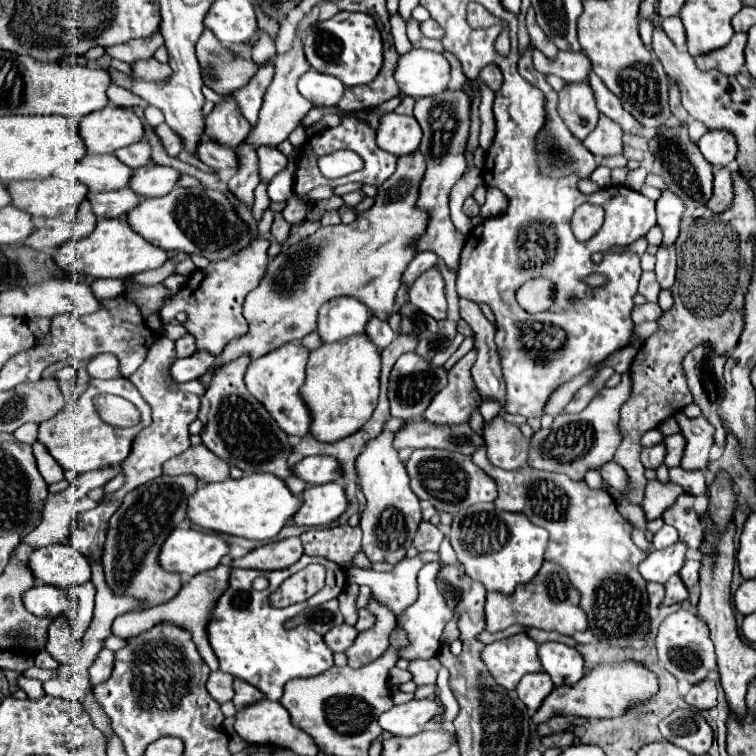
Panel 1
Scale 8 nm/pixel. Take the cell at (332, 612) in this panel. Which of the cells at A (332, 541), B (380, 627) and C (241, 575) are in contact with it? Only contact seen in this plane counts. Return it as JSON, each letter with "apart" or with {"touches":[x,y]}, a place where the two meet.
{"A":"apart","B":"apart","C":{"touches":[317,605]}}

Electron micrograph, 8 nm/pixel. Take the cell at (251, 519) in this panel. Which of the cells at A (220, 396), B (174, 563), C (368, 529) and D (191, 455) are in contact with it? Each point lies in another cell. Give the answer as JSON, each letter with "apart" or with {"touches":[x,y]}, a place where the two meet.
{"A":{"touches":[266,472]},"B":{"touches":[206,529]},"C":"apart","D":{"touches":[215,481]}}

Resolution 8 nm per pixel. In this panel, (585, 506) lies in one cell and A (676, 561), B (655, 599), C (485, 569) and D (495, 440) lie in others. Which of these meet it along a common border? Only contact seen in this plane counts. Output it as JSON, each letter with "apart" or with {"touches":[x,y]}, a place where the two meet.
{"A":{"touches":[640,573]},"B":{"touches":[647,595]},"C":{"touches":[528,520]},"D":{"touches":[497,466]}}

